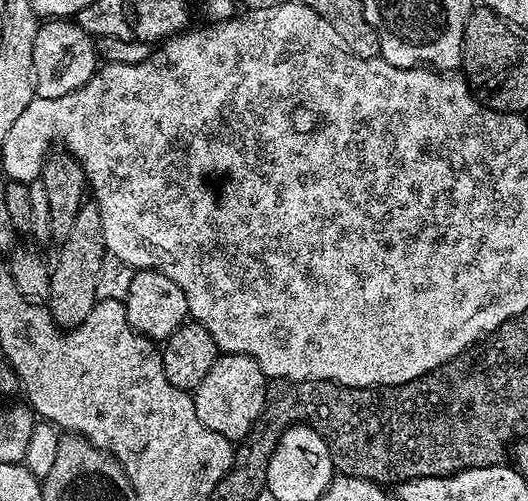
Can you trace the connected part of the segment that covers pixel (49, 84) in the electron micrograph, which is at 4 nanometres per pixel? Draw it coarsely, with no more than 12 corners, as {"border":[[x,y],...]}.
{"border":[[47,19],[32,46],[36,95],[80,90],[100,64],[95,37]]}

